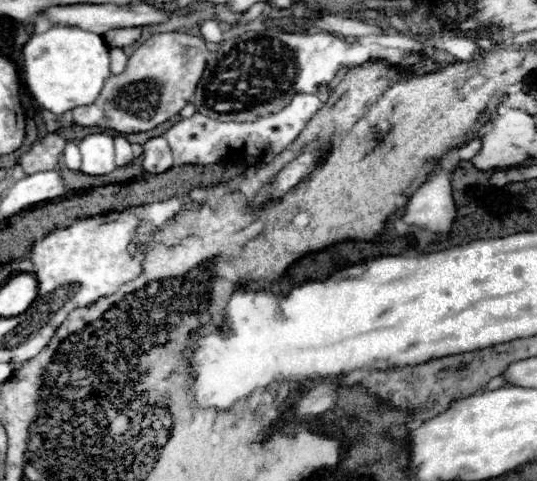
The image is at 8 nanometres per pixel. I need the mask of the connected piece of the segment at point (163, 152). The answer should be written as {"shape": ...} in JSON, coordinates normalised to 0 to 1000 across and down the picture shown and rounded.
{"shape":[[[285,285],[266,301],[270,318],[266,318],[266,351],[274,360],[307,360],[322,347],[322,326],[318,326],[318,310],[307,293],[307,285]]]}

